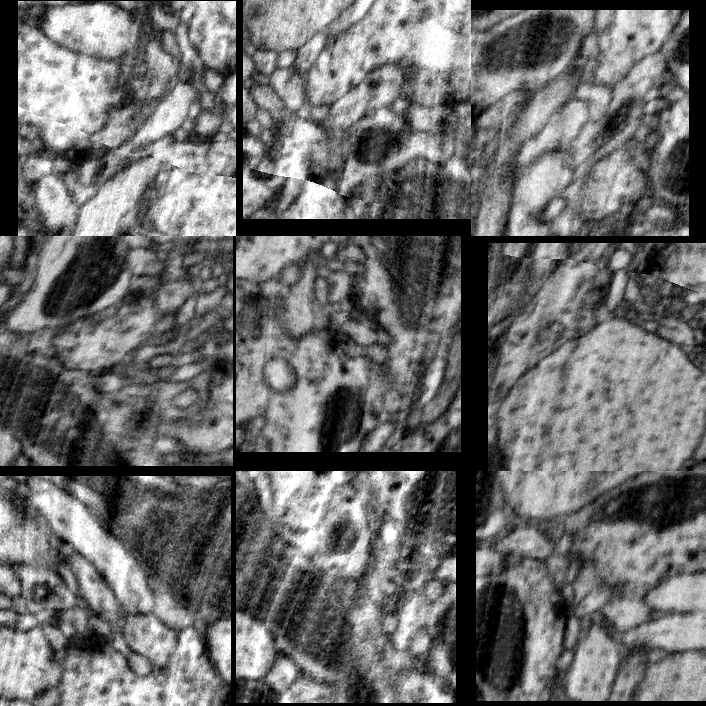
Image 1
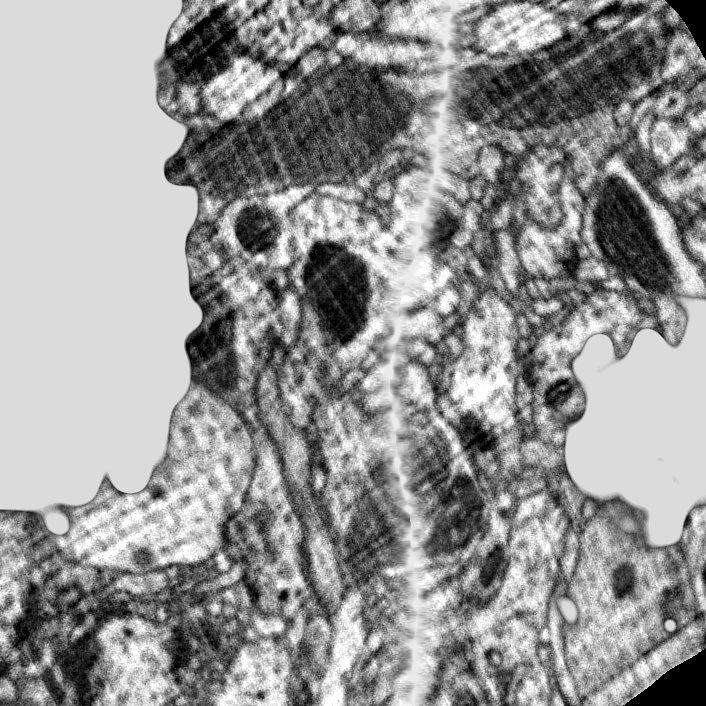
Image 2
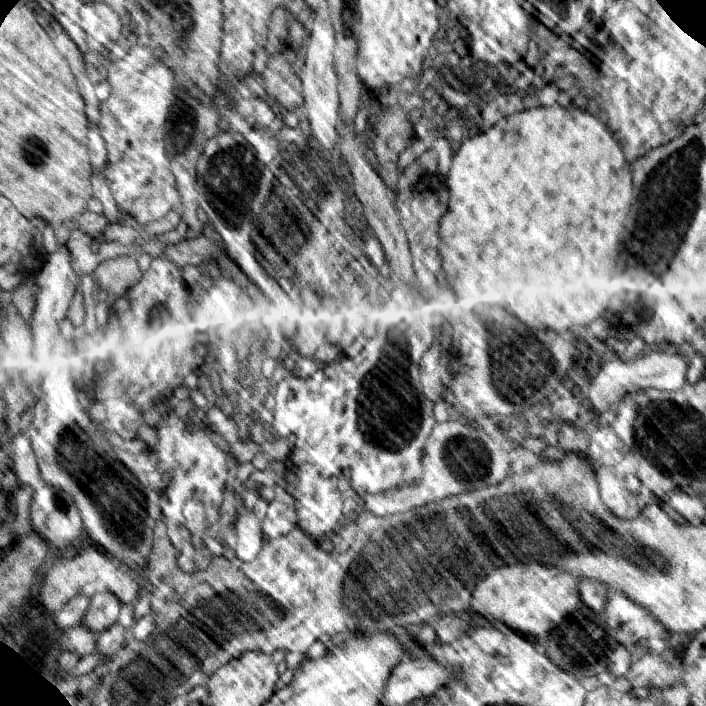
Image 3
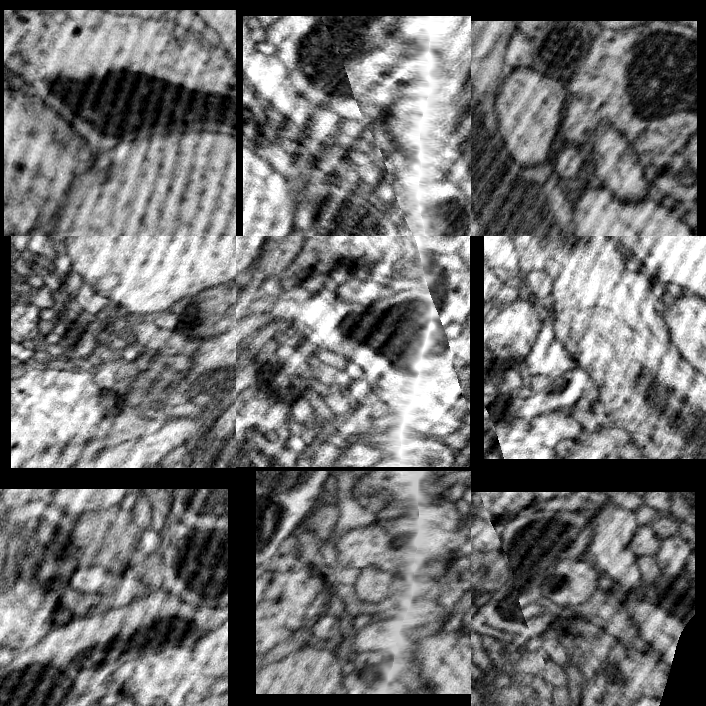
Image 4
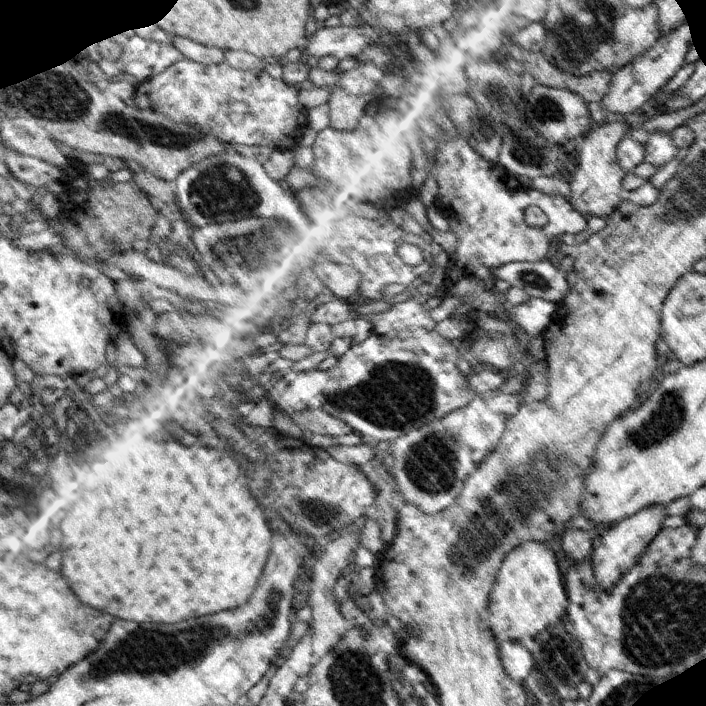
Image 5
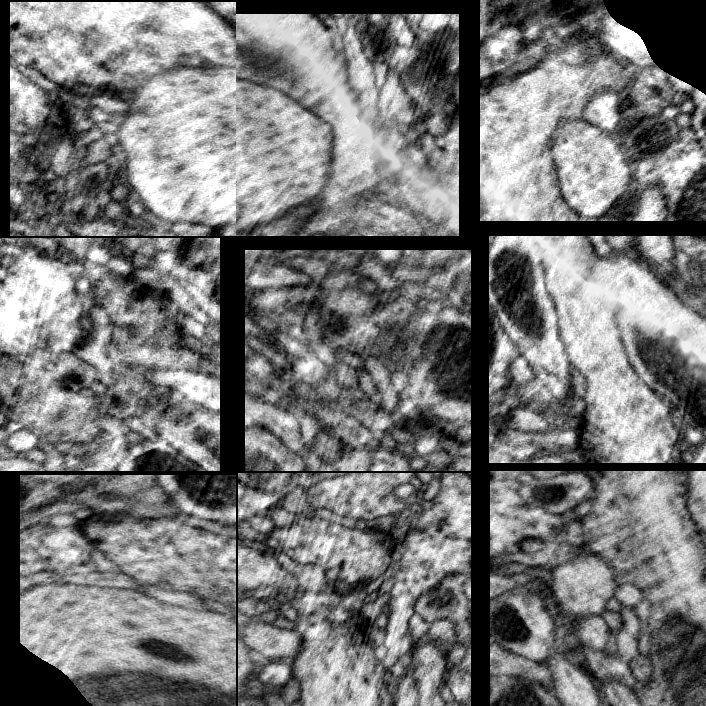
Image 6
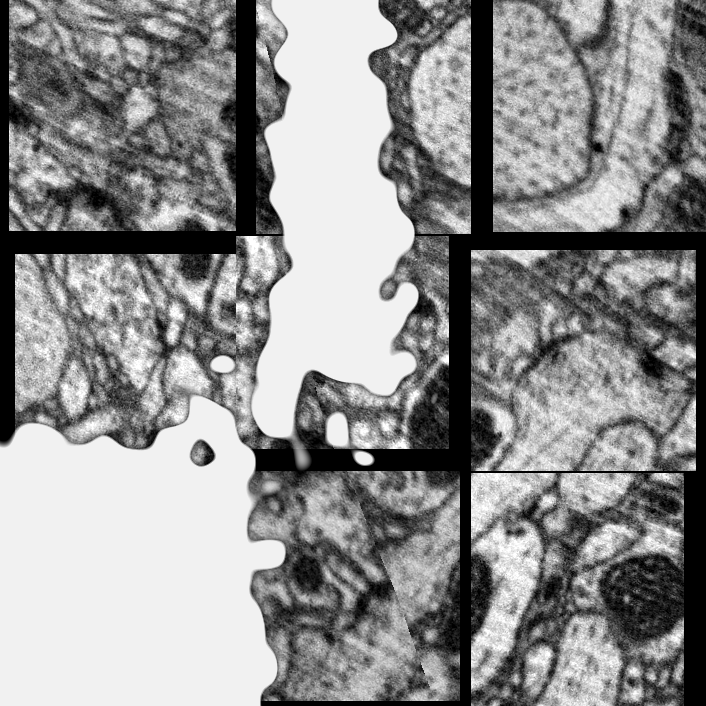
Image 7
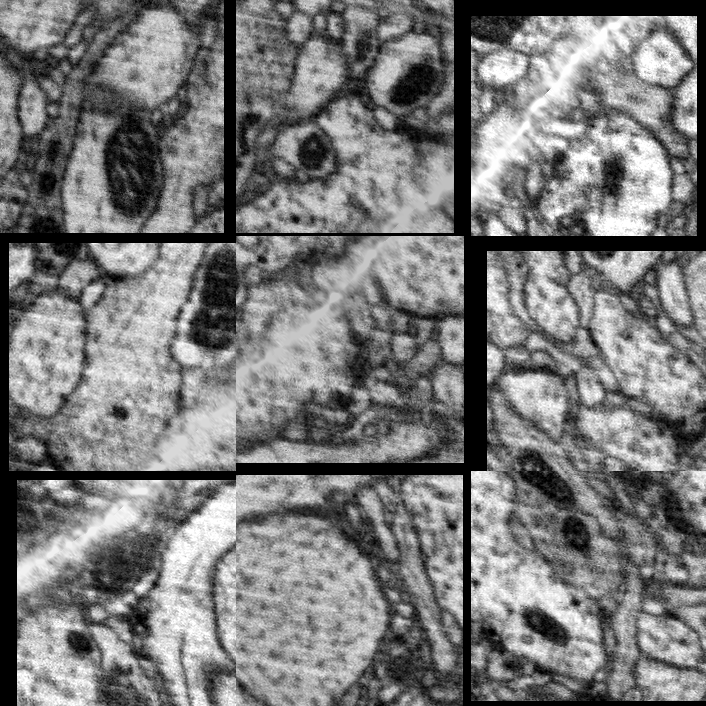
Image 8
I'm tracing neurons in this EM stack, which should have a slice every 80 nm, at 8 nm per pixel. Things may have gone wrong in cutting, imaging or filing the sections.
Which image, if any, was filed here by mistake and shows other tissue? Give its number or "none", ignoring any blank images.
none

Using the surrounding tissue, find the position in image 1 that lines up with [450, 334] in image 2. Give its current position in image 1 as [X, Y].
[295, 279]

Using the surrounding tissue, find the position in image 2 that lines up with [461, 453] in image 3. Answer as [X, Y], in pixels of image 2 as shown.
[268, 235]

